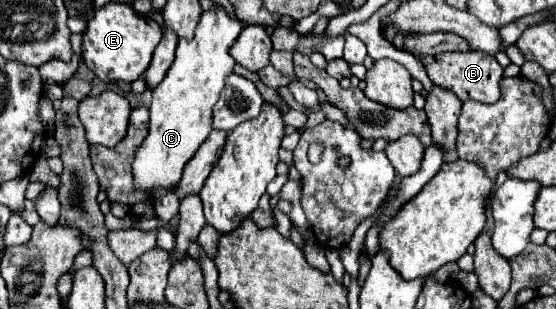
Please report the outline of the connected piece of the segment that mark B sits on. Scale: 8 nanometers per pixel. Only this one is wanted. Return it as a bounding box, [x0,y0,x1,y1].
[413,51,503,103]

